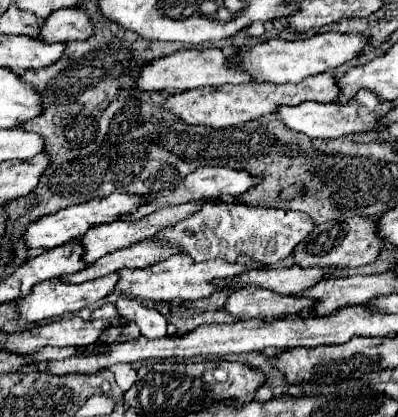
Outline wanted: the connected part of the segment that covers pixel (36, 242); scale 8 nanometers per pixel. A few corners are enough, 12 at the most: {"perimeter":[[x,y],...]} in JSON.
{"perimeter":[[110,194],[26,226],[36,250],[80,238],[88,226],[134,212],[144,198]]}

